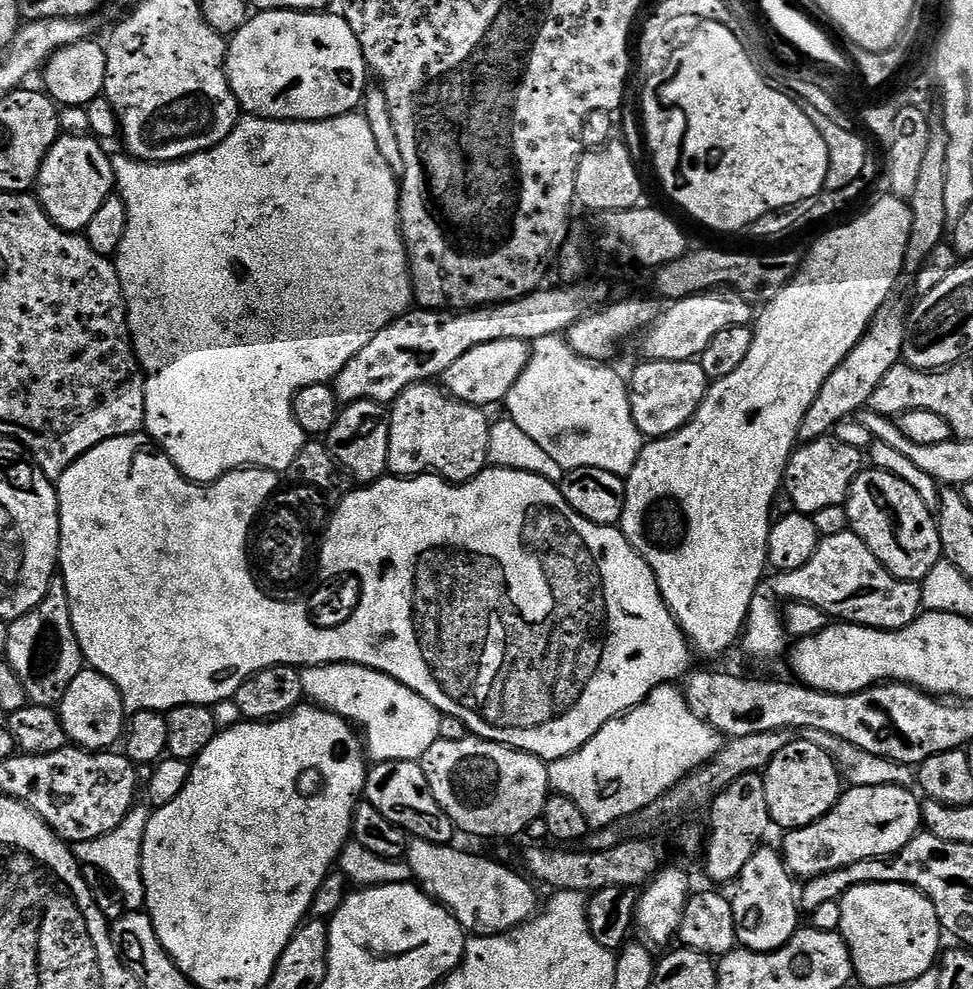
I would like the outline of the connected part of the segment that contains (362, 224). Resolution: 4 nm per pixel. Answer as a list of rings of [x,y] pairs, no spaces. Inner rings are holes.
[[[349,114],[335,116],[333,120],[305,120],[293,122],[290,120],[262,120],[259,118],[244,118],[236,125],[235,130],[218,146],[208,148],[185,160],[171,160],[168,164],[150,164],[146,160],[137,160],[127,154],[112,156],[112,169],[116,175],[115,191],[122,198],[128,211],[128,225],[126,238],[122,238],[122,246],[116,251],[114,263],[116,272],[120,275],[120,285],[124,291],[124,302],[128,306],[128,329],[132,331],[132,342],[136,349],[136,359],[144,370],[144,393],[146,406],[144,407],[144,428],[153,445],[162,450],[167,456],[168,463],[173,464],[177,472],[184,475],[185,480],[191,480],[196,486],[212,486],[216,481],[223,480],[228,472],[241,470],[263,470],[277,474],[287,473],[289,466],[298,458],[304,449],[306,437],[302,426],[296,421],[294,414],[294,400],[296,395],[306,386],[327,384],[335,381],[338,375],[351,360],[360,353],[365,346],[378,335],[386,326],[400,319],[405,312],[413,307],[412,273],[408,271],[408,251],[404,249],[404,237],[400,234],[400,186],[390,166],[386,164],[378,152],[378,145],[374,142],[373,131],[367,118],[363,114]]]

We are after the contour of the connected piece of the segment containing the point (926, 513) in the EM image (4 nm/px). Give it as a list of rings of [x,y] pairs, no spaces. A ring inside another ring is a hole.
[[[865,470],[860,473],[859,478],[852,483],[852,490],[848,494],[846,501],[848,510],[848,522],[851,531],[856,533],[862,542],[882,562],[882,566],[887,572],[893,572],[899,580],[911,580],[922,582],[930,570],[942,559],[942,549],[940,546],[940,526],[933,509],[926,507],[922,498],[902,478],[894,478],[894,474],[881,472],[879,470]]]

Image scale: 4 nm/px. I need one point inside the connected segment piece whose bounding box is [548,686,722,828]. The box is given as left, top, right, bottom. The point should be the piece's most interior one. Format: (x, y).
(636, 758)

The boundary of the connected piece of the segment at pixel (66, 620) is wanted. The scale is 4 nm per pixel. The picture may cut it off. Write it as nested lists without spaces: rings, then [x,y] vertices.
[[[63,579],[52,581],[46,598],[33,612],[27,612],[8,624],[6,663],[12,667],[14,674],[18,674],[18,678],[22,678],[29,701],[47,708],[59,706],[66,690],[70,690],[70,682],[85,671],[84,655],[80,639],[74,634],[72,607],[68,604]]]

